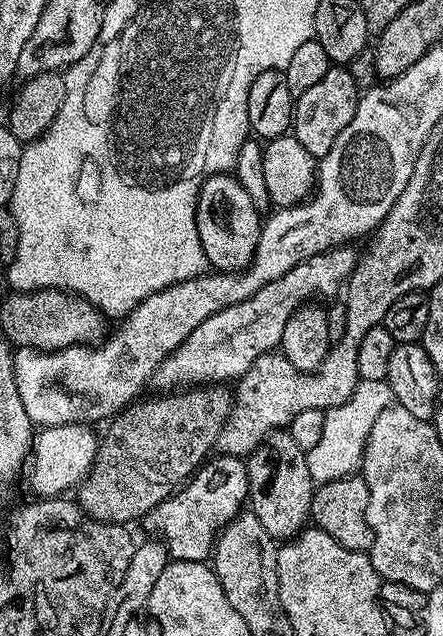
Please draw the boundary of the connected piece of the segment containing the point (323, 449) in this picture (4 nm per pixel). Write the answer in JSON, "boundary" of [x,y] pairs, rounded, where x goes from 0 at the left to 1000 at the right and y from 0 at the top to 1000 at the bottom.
{"boundary":[[[810,596],[804,612],[786,624],[786,631],[777,631],[772,637],[758,637],[736,646],[731,675],[722,675],[722,693],[713,693],[713,701],[691,711],[695,744],[709,761],[786,750],[815,736],[817,712],[826,704],[831,681],[840,675],[840,667],[869,640],[883,638],[883,634],[880,604],[869,596],[858,599]]]}

